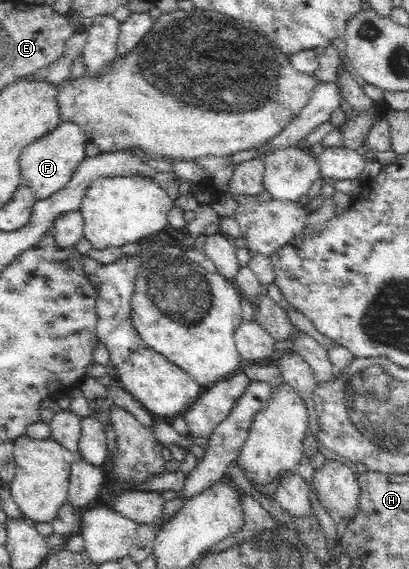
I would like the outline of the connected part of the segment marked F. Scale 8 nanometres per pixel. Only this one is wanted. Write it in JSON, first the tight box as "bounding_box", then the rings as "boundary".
{"bounding_box":[18,121,87,201],"boundary":[[[67,121],[57,124],[47,135],[22,149],[18,161],[21,179],[27,182],[36,201],[48,199],[71,182],[78,166],[86,158],[84,148],[87,143],[83,130],[74,122]]]}

